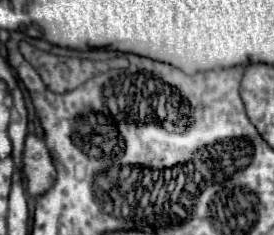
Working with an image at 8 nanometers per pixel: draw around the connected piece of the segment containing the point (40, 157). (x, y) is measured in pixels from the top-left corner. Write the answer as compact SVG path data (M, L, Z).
M27 135L25 153L23 153L23 173L27 177L27 193L37 197L45 193L57 177L53 159L43 139L37 135Z

